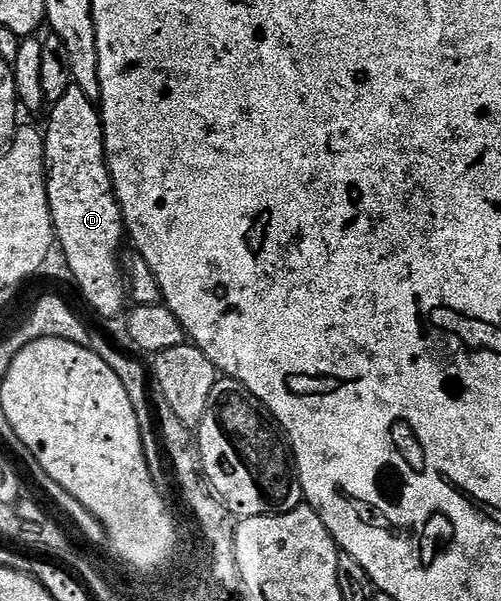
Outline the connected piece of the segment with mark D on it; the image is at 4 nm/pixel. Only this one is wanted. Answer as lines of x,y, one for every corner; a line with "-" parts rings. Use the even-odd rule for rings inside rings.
73,84
49,109
50,119
44,127
46,186
56,246
63,250
65,269
70,270
87,304
96,313
114,318
127,309
128,282
120,258
118,262
122,238
124,242
124,223
106,163
102,115
96,103

